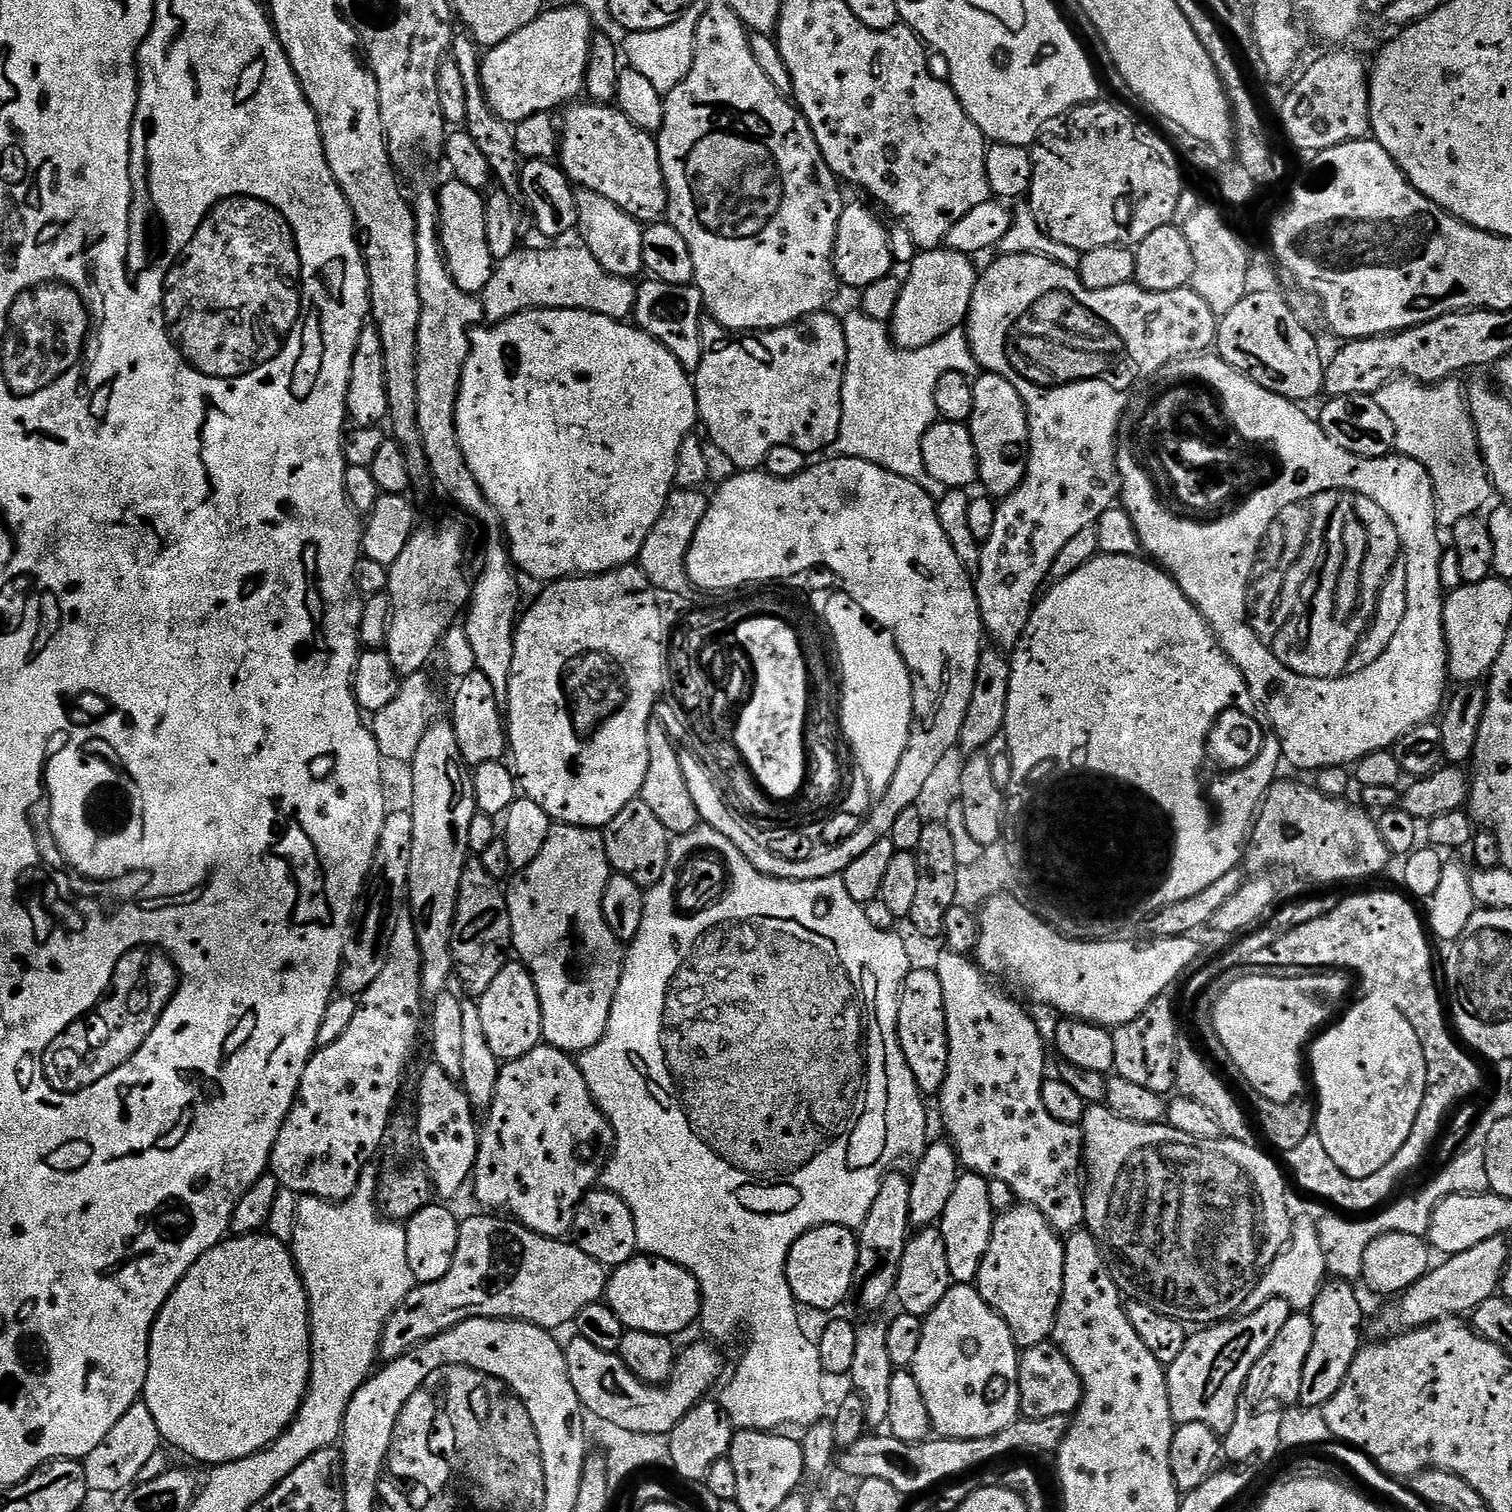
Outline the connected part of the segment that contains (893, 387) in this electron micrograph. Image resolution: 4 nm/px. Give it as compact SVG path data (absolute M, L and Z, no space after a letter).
M853 310L848 317L846 315L843 317L842 323L846 334L848 361L842 382L842 422L834 445L835 451L841 456L862 458L902 478L913 480L918 486L926 489L933 498L943 496L946 490L942 482L934 482L934 478L930 478L922 462L922 438L928 427L935 424L938 419L934 406L934 386L938 378L942 378L942 374L947 372L972 374L977 371L978 365L972 356L972 347L968 345L967 331L957 330L946 334L930 346L898 348L889 325L885 321L870 318L865 312Z

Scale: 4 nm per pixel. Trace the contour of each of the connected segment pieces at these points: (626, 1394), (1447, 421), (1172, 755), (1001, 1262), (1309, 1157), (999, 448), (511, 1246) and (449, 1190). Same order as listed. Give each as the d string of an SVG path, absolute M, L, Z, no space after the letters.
M573 1335L572 1341L564 1348L566 1366L570 1374L570 1382L574 1382L574 1394L578 1394L580 1403L585 1413L594 1415L604 1424L614 1423L624 1431L633 1431L634 1434L644 1435L664 1435L668 1436L678 1426L678 1422L687 1412L701 1400L709 1395L712 1387L717 1387L716 1379L720 1376L720 1371L724 1368L724 1360L711 1348L713 1345L692 1344L688 1349L681 1351L676 1357L676 1364L672 1367L670 1378L664 1384L644 1384L629 1368L620 1355L615 1352L598 1350L586 1338Z
M1392 378L1374 396L1395 427L1395 449L1418 461L1430 474L1436 494L1437 523L1445 528L1477 515L1494 492L1468 409L1468 398L1458 381L1449 378L1429 386L1411 378Z
M1098 554L1093 560L1086 562L1086 566L1074 570L1074 574L1070 574L1064 580L1055 581L1051 586L1053 588L1050 589L1051 587L1049 587L1047 591L1039 597L1038 603L1033 607L1032 617L1028 620L1026 630L1022 634L1020 641L1016 643L1016 647L1010 656L1012 673L1010 674L1010 694L1006 702L1006 722L1004 723L1002 740L1008 743L1008 745L1006 745L1006 751L1012 760L1013 781L1023 782L1026 778L1026 774L1030 774L1030 770L1034 770L1038 766L1038 762L1061 760L1062 758L1084 760L1084 756L1088 756L1088 764L1092 764L1092 768L1104 768L1104 772L1116 772L1116 776L1124 776L1124 780L1132 780L1132 784L1140 784L1140 788L1148 788L1148 792L1152 792L1152 796L1156 796L1156 800L1162 801L1168 808L1173 808L1176 810L1176 816L1182 817L1179 821L1180 828L1184 828L1184 824L1196 824L1196 828L1184 828L1184 832L1200 832L1202 826L1206 826L1204 807L1208 804L1208 800L1205 799L1205 797L1200 797L1200 767L1203 766L1204 760L1206 764L1206 757L1208 756L1208 735L1210 734L1210 730L1216 725L1217 718L1226 710L1237 708L1243 712L1252 712L1254 708L1252 691L1248 689L1248 683L1244 681L1244 675L1238 670L1236 663L1226 655L1223 646L1216 641L1216 636L1212 633L1211 626L1204 620L1204 615L1192 605L1190 598L1186 598L1186 594L1176 585L1176 581L1173 580L1163 568L1157 566L1155 563L1149 562L1147 559L1141 558L1140 556L1106 556Z
M1017 1203L992 1221L990 1246L982 1258L974 1286L1006 1322L1017 1349L1045 1343L1056 1324L1064 1285L1064 1240L1036 1208Z
M1315 1130L1306 1138L1302 1138L1302 1142L1298 1142L1298 1146L1294 1146L1294 1150L1287 1152L1286 1160L1288 1160L1289 1168L1287 1171L1290 1176L1290 1171L1292 1171L1298 1187L1305 1188L1312 1196L1321 1196L1322 1199L1337 1204L1341 1208L1339 1211L1344 1214L1375 1213L1397 1191L1397 1187L1392 1185L1392 1180L1384 1180L1384 1176L1374 1174L1376 1180L1373 1180L1372 1177L1350 1178L1346 1174L1342 1174L1342 1170L1338 1170L1338 1166L1334 1166L1330 1154L1326 1154L1326 1146L1322 1146L1322 1138L1318 1138Z
M993 372L977 375L972 389L974 408L966 423L978 460L978 480L981 485L984 483L985 493L1003 498L1020 485L1024 471L1028 469L1028 409L1024 407L1018 390L1014 390L1006 378Z
M500 1214L484 1215L488 1216L472 1216L469 1220L460 1220L458 1250L454 1250L454 1262L450 1262L450 1270L446 1270L445 1276L438 1278L438 1282L417 1284L398 1306L398 1310L390 1314L380 1339L378 1356L381 1361L396 1360L422 1341L448 1332L464 1320L524 1320L539 1328L557 1330L563 1324L571 1325L578 1310L586 1310L586 1306L599 1304L605 1299L609 1269L590 1258L590 1254L583 1252L575 1242L543 1236L525 1224L517 1224L515 1220Z
M428 1062L416 1084L414 1140L420 1143L420 1152L424 1155L423 1167L437 1197L458 1195L464 1183L473 1179L480 1145L478 1116L476 1120L475 1115L477 1113L463 1087L452 1080L446 1070L434 1062Z

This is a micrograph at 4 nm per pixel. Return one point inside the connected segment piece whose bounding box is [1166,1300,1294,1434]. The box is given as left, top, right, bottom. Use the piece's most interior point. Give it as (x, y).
(1205, 1382)

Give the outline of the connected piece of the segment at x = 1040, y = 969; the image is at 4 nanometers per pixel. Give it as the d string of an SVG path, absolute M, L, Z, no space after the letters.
M1004 895L989 896L979 909L980 937L974 959L989 977L1005 976L1018 991L1025 992L1034 1003L1057 1008L1061 1012L1059 1015L1064 1018L1102 1024L1109 1030L1115 1030L1121 1024L1129 1024L1143 1014L1154 1000L1165 995L1169 991L1168 987L1180 975L1183 977L1200 956L1200 944L1192 936L1152 936L1147 938L1148 940L1074 940L1061 936L1027 903L1019 904L1014 897Z

